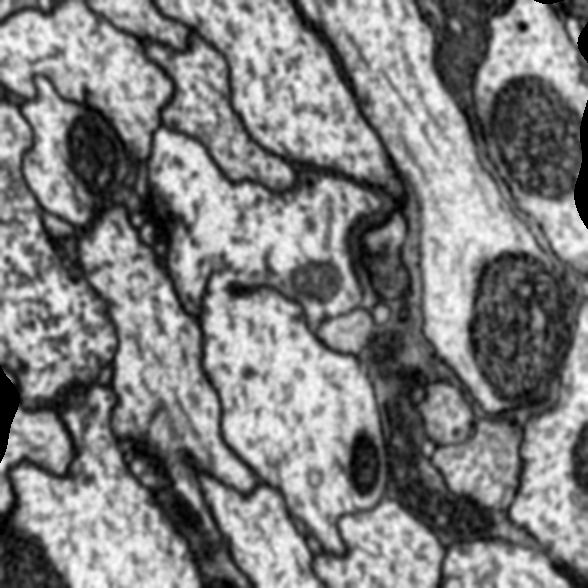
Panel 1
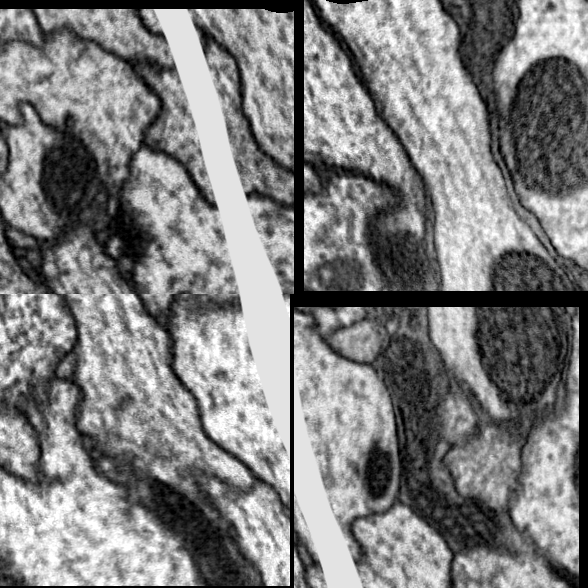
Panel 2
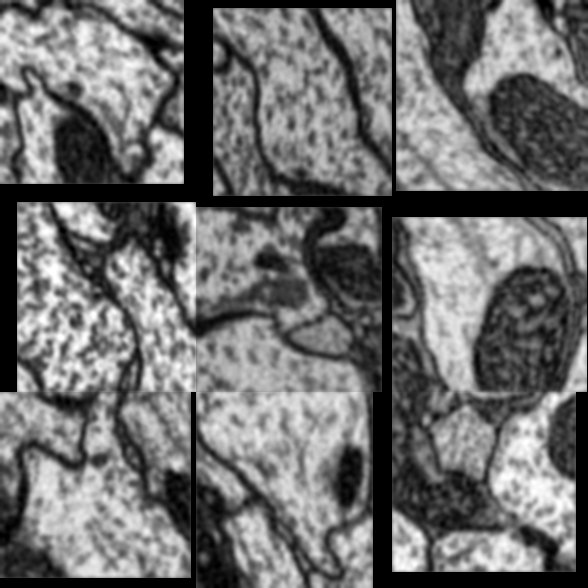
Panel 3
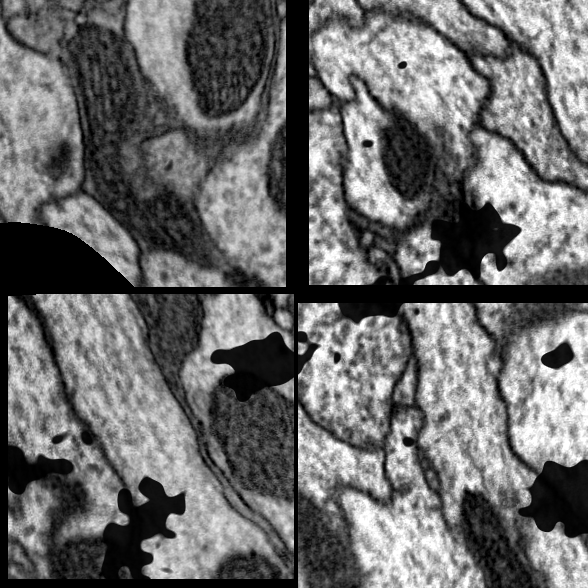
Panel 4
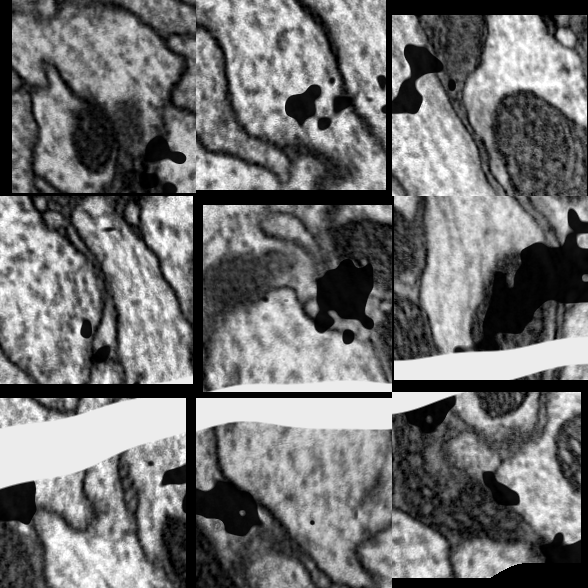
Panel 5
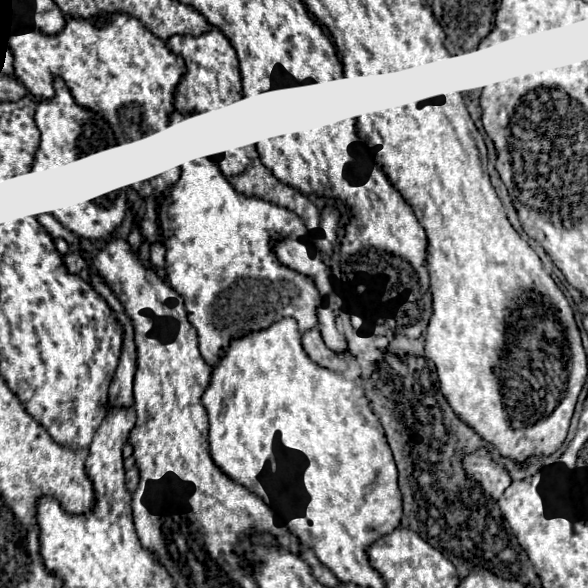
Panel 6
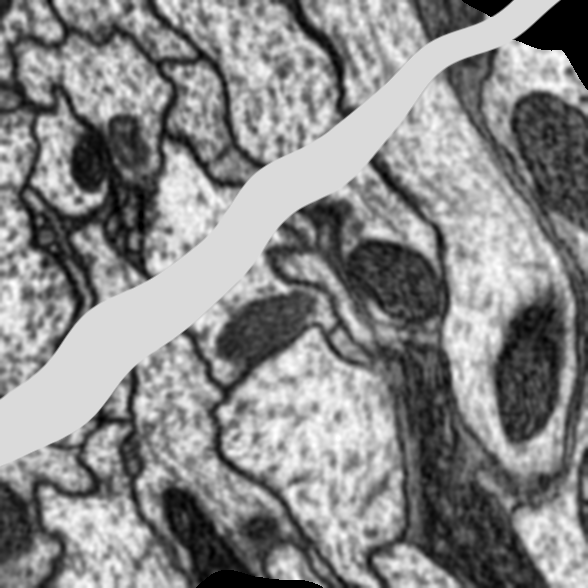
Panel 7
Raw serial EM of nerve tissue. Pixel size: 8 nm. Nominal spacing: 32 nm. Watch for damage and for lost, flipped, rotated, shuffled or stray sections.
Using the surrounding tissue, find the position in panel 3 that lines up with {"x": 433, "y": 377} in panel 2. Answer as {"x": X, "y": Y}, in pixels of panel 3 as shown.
{"x": 426, "y": 383}

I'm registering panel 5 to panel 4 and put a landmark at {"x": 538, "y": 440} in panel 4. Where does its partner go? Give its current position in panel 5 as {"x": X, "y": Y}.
{"x": 252, "y": 462}

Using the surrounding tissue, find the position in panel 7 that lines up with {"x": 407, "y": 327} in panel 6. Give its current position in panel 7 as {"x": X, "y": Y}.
{"x": 424, "y": 319}

